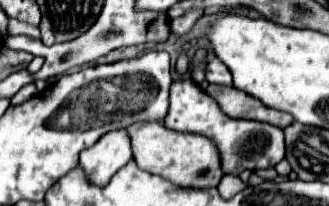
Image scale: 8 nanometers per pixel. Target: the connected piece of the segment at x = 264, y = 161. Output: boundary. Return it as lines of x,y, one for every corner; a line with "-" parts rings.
191,79
175,81
169,91
169,113
165,115
165,125
173,131
201,133
213,139
221,155
223,171
231,175
239,175
243,169
257,171
265,167
275,167
285,157
283,129
259,121
231,119
225,113
221,113
221,109
217,107
219,105
209,95
205,95

